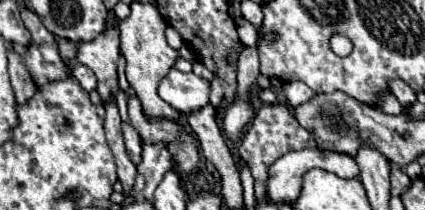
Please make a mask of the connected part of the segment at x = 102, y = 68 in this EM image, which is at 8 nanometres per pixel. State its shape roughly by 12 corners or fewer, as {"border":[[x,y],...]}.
{"border":[[119,31],[79,43],[73,63],[97,77],[103,103],[117,89]]}

